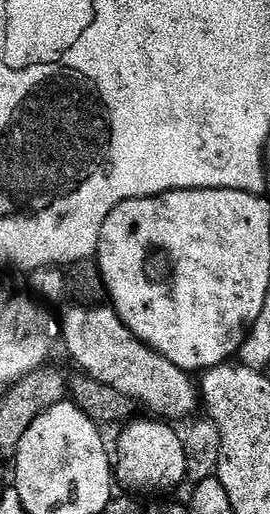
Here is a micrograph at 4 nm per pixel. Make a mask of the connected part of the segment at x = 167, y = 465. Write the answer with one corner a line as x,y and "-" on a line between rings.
138,418
129,421
123,430
118,448
114,450
114,478
117,485
123,486
123,491
138,496
158,490
174,488
187,479
186,454
183,437
169,423
156,418

